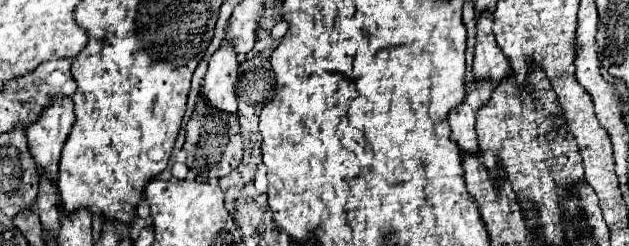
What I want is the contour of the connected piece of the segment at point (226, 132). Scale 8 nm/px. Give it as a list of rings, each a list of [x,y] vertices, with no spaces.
[[[199,96],[195,112],[187,124],[187,140],[183,144],[183,150],[187,152],[187,168],[201,178],[223,178],[231,174],[241,158],[243,158],[243,144],[239,134],[239,120],[237,116],[227,116],[225,112],[215,112],[215,108],[209,108],[203,98]]]

